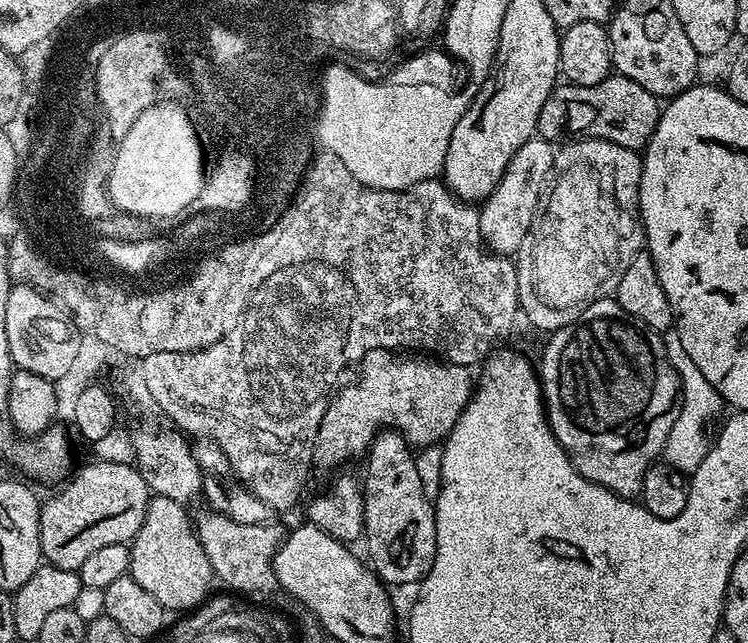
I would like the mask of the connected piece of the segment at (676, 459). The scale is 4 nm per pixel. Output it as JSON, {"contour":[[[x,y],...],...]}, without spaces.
{"contour":[[[673,326],[667,329],[663,334],[664,348],[667,351],[667,357],[670,358],[675,372],[679,375],[680,384],[683,386],[683,406],[679,410],[679,418],[674,422],[674,427],[670,430],[670,435],[666,438],[666,446],[662,450],[663,461],[672,468],[678,469],[685,476],[690,476],[696,472],[698,466],[705,460],[710,447],[710,440],[705,436],[706,424],[721,409],[724,403],[721,395],[710,385],[702,370],[694,366],[690,354],[683,349],[682,338],[679,328]]]}

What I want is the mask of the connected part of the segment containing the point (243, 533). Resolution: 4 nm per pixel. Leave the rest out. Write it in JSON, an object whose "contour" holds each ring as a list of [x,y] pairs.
{"contour":[[[223,511],[208,512],[200,521],[195,521],[196,536],[202,542],[202,550],[206,550],[206,558],[210,558],[212,575],[228,587],[225,589],[236,594],[246,594],[242,592],[268,592],[277,587],[272,563],[284,541],[286,528],[276,523],[255,526],[239,524]]]}

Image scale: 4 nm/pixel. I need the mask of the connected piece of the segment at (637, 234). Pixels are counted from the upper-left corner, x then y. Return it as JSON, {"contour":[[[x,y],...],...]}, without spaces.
{"contour":[[[573,139],[571,142],[564,142],[556,148],[556,160],[552,164],[552,175],[550,187],[546,192],[546,199],[542,204],[542,211],[538,216],[538,231],[535,233],[536,245],[532,248],[532,257],[528,260],[528,268],[532,272],[517,271],[518,294],[520,295],[519,311],[543,334],[551,334],[565,328],[568,324],[573,324],[581,314],[586,310],[586,306],[594,306],[594,302],[607,300],[615,293],[618,282],[622,282],[622,274],[634,262],[634,258],[645,247],[644,226],[640,222],[640,179],[642,178],[642,166],[640,161],[641,153],[634,148],[618,146],[614,142],[605,140],[581,140]]]}

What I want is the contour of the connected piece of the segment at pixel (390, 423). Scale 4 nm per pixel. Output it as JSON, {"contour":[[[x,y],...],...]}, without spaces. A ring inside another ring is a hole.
{"contour":[[[379,348],[378,350],[370,350],[364,355],[364,361],[360,363],[358,369],[359,378],[353,379],[351,382],[347,383],[340,392],[337,393],[335,397],[329,402],[329,408],[322,414],[322,422],[318,426],[318,434],[316,445],[313,448],[313,465],[317,469],[319,467],[322,471],[328,472],[331,468],[336,468],[339,464],[344,464],[347,460],[352,460],[355,456],[363,457],[367,453],[368,449],[372,446],[372,441],[380,435],[382,430],[391,429],[393,432],[399,432],[403,435],[404,439],[408,441],[409,445],[413,449],[419,450],[423,448],[428,448],[432,445],[439,445],[441,441],[447,437],[448,433],[451,432],[452,427],[458,422],[460,417],[460,412],[468,404],[468,399],[472,397],[474,391],[474,376],[470,373],[469,365],[466,364],[450,364],[447,360],[441,360],[439,358],[429,358],[424,354],[405,354],[400,350],[389,350],[386,348]]]}

